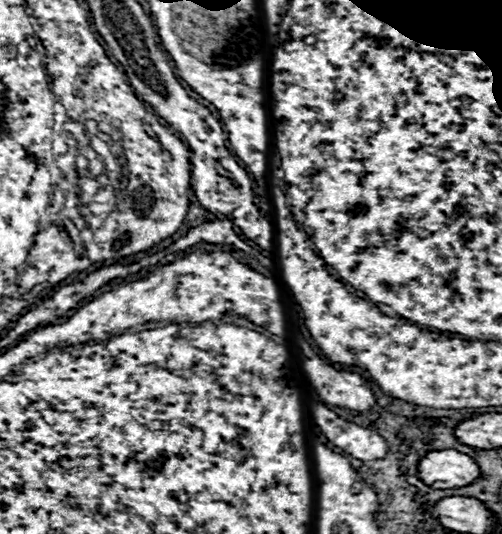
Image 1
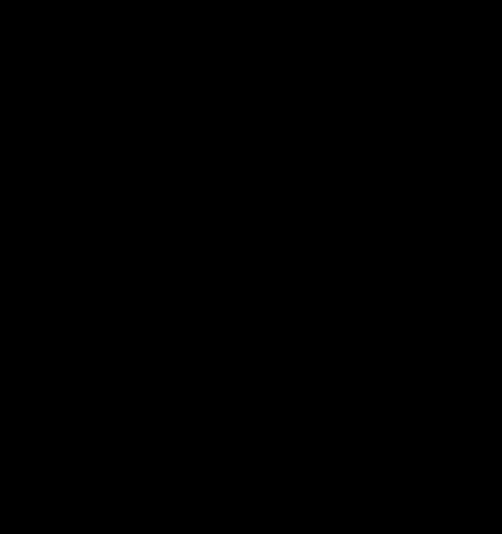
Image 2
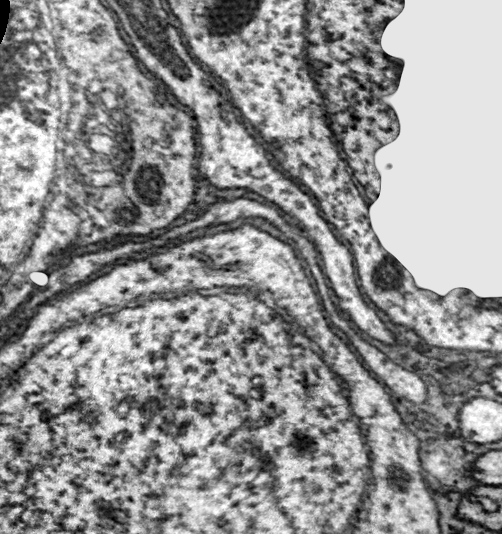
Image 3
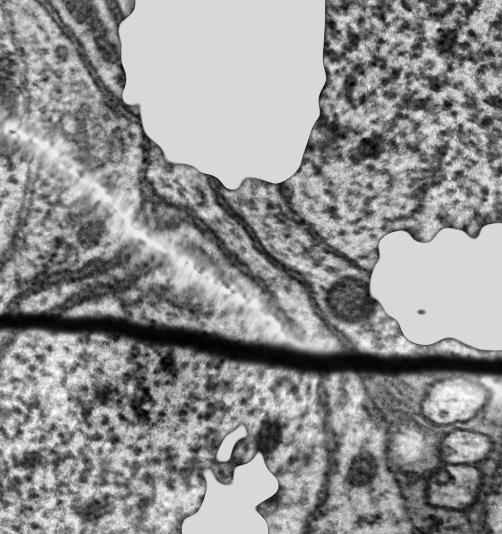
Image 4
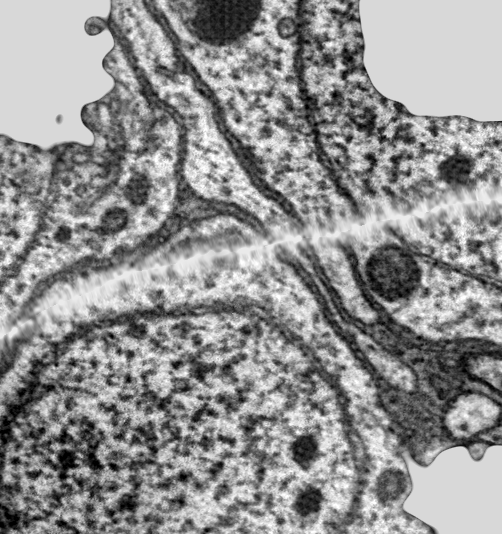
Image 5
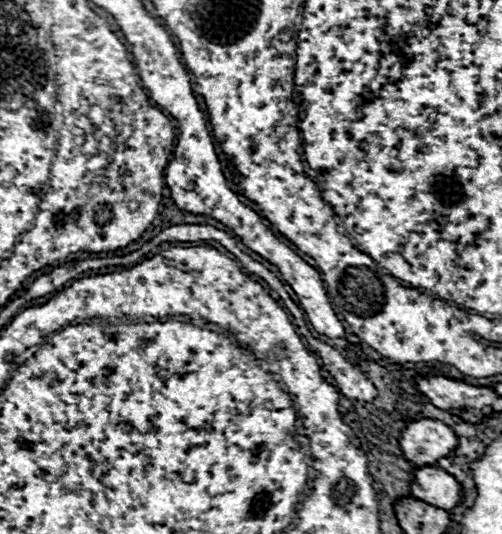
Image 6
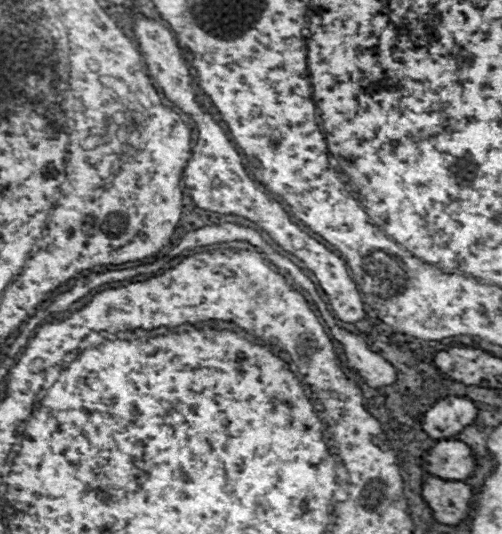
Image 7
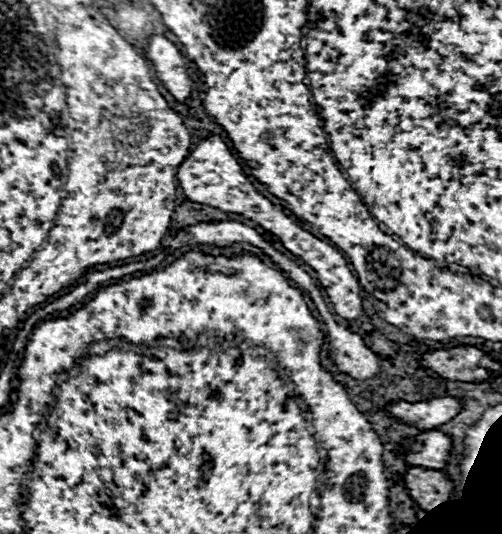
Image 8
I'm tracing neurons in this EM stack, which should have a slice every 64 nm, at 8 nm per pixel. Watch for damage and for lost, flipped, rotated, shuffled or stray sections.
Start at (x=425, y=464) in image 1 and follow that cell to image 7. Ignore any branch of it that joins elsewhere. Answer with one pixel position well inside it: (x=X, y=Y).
(x=446, y=419)

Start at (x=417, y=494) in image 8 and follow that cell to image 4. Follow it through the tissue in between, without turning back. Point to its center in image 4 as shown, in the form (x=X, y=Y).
(x=454, y=486)

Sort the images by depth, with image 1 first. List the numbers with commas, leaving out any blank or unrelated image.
1, 3, 4, 5, 6, 7, 8

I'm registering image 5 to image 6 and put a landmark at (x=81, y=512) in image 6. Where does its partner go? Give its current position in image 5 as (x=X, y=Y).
(x=125, y=516)

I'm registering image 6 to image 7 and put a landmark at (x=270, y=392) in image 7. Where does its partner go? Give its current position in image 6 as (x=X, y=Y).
(x=236, y=396)

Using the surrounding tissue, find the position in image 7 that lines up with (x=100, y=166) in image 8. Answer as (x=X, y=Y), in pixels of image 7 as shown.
(x=98, y=169)

